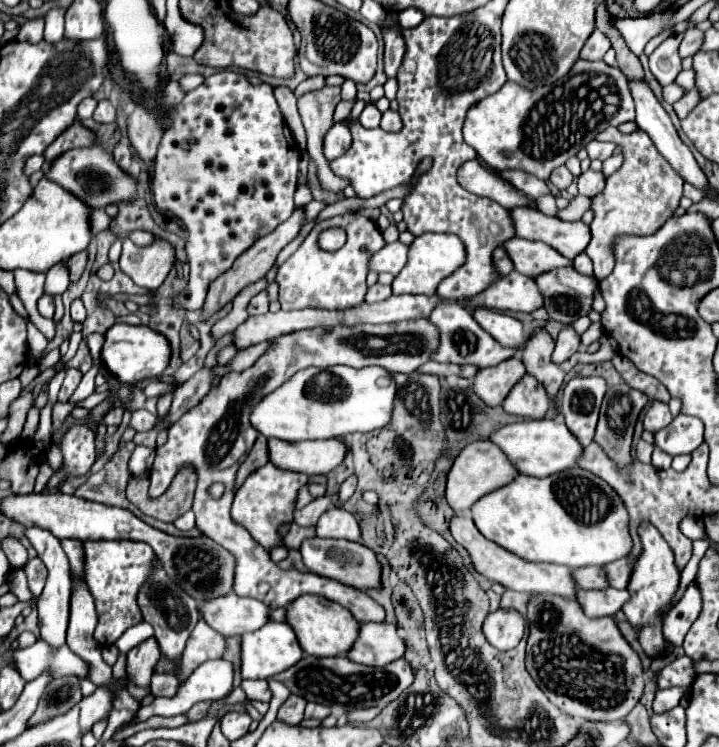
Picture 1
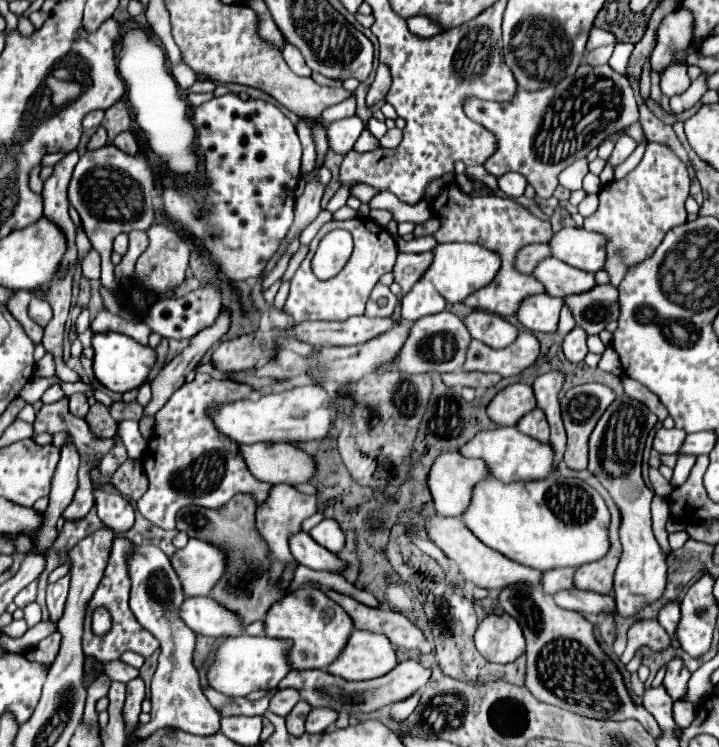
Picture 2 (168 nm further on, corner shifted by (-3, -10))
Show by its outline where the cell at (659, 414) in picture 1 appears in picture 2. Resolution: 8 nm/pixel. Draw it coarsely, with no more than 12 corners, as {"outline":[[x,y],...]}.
{"outline":[[657,430],[653,448],[659,454],[679,454],[683,430]]}

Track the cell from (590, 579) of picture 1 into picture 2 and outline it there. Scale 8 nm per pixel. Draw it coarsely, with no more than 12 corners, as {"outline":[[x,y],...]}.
{"outline":[[571,568],[543,572],[541,590],[555,594],[573,588]]}

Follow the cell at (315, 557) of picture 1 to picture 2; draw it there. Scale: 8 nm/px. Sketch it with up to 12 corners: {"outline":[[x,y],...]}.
{"outline":[[309,534],[289,540],[293,558],[313,570],[341,572],[343,562]]}

